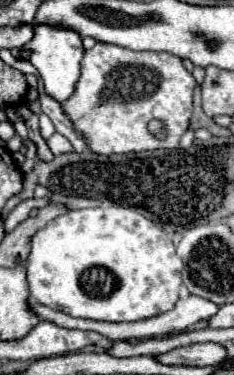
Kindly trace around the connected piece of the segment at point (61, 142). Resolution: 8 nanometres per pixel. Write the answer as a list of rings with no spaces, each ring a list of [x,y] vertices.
[[[52,134],[48,140],[48,146],[50,146],[50,150],[54,152],[54,156],[60,156],[62,152],[68,152],[68,140],[62,136],[62,134]]]

